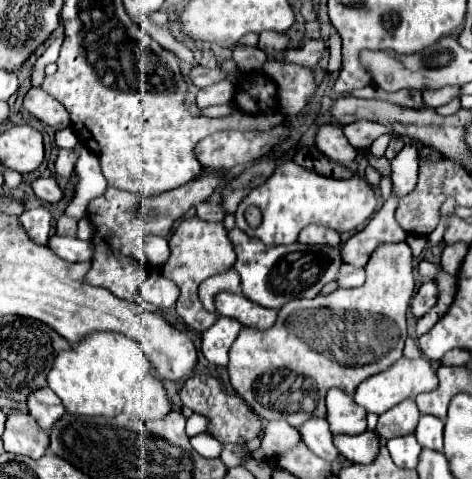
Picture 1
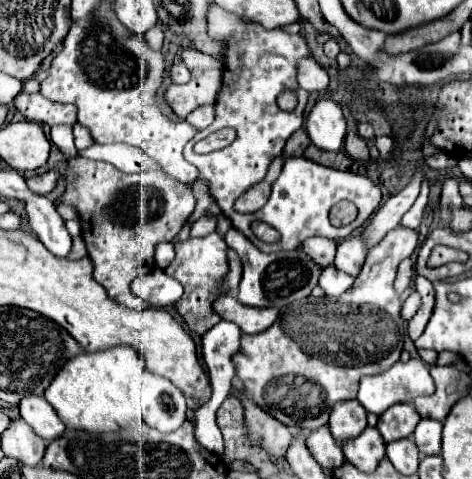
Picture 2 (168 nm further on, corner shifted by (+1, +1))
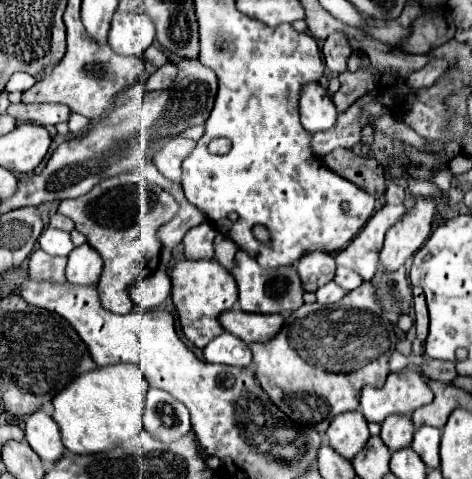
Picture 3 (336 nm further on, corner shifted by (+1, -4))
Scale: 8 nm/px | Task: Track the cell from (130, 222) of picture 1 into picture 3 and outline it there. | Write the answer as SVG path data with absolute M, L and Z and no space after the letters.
M128 172L104 178L88 194L60 202L58 212L74 220L76 230L84 232L88 244L104 260L104 270L98 282L102 306L116 314L132 312L134 304L128 298L128 288L136 280L152 274L156 264L160 264L162 246L158 228L178 214L178 202L168 192L160 190L160 186L148 184L142 176Z

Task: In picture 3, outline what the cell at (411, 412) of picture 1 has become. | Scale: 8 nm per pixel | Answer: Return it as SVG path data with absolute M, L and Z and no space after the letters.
M392 414L392 416L388 416L382 422L380 436L382 436L384 444L394 452L394 450L410 446L414 430L416 428L414 428L414 424L412 424L412 420L408 416L404 416L404 414Z

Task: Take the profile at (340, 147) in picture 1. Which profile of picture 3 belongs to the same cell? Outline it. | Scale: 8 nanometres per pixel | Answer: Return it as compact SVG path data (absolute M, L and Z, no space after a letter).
M308 84L300 98L300 122L310 132L326 132L338 120L338 110L330 94L320 84Z

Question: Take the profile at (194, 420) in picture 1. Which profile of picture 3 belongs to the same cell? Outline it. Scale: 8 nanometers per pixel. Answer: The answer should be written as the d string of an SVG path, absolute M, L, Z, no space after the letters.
M222 332L204 348L204 358L210 364L228 364L228 366L248 366L252 362L252 352L246 342L234 334Z

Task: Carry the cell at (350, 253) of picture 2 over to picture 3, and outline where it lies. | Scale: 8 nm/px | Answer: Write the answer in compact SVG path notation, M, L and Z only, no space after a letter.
M338 266L338 268L336 268L336 278L334 278L334 282L340 284L342 288L346 288L346 290L354 290L354 288L358 288L358 286L362 284L362 278L360 278L354 270L344 268L344 266Z

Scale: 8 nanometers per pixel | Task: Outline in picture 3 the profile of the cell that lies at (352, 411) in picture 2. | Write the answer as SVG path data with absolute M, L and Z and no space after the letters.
M358 410L344 412L332 420L330 428L326 430L326 436L328 436L330 446L338 454L352 460L356 452L360 452L360 448L364 448L366 440L370 438L368 422Z

